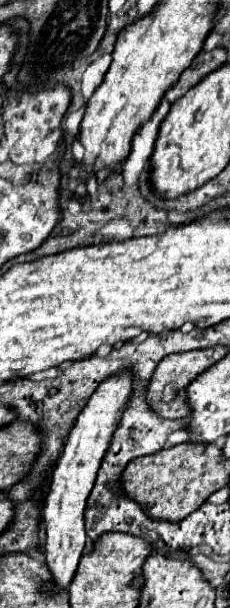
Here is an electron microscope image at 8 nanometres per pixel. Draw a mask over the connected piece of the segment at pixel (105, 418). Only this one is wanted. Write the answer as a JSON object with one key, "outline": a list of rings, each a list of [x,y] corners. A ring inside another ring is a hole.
{"outline":[[[120,372],[118,376],[112,376],[104,380],[96,394],[90,396],[86,408],[80,412],[74,428],[68,434],[64,452],[52,472],[50,488],[44,498],[44,528],[46,528],[46,564],[54,576],[54,582],[66,590],[72,582],[72,576],[78,568],[84,542],[86,542],[86,530],[84,530],[84,508],[86,498],[94,486],[96,472],[100,468],[100,462],[110,446],[112,432],[116,430],[122,412],[128,404],[128,398],[132,394],[132,374]]]}

